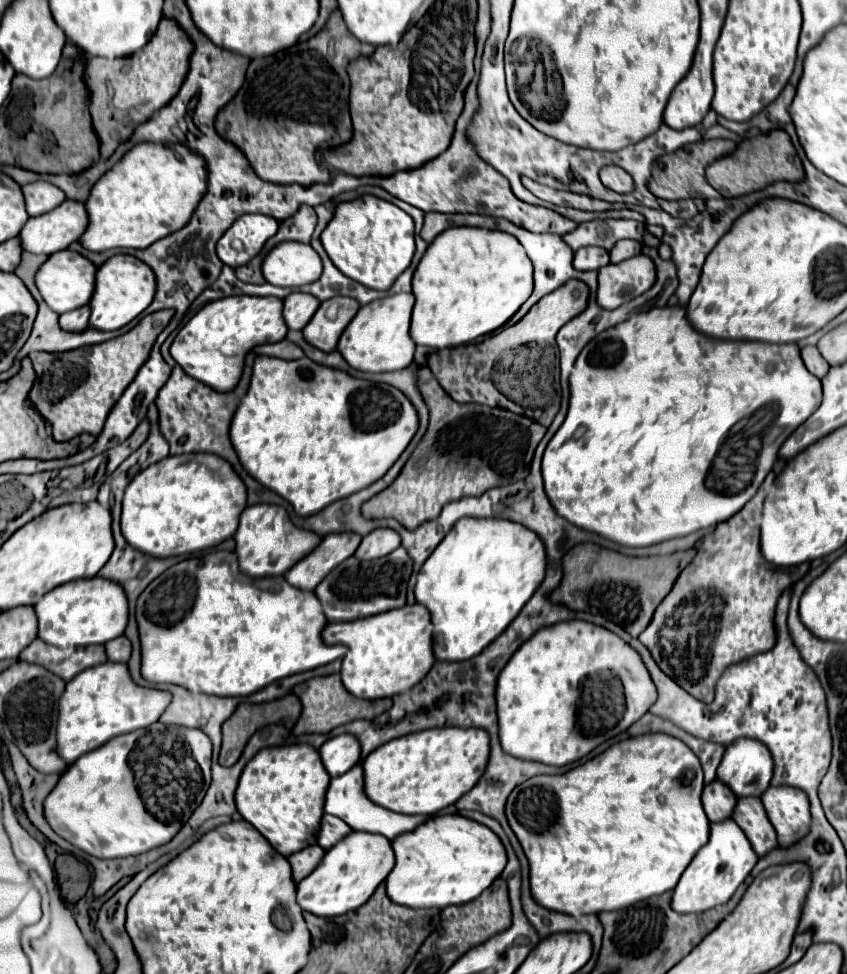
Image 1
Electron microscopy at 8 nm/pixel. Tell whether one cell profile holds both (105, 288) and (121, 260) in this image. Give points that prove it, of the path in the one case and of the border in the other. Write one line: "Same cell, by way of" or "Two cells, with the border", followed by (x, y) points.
Same cell, by way of (104, 288), (105, 273)

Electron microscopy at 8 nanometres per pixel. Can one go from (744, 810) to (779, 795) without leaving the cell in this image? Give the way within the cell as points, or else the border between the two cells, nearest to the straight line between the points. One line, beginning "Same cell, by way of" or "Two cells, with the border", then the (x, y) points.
Two cells, with the border (761, 797), (767, 816), (769, 817), (769, 820), (771, 821), (773, 828), (775, 828), (776, 830), (778, 847)

